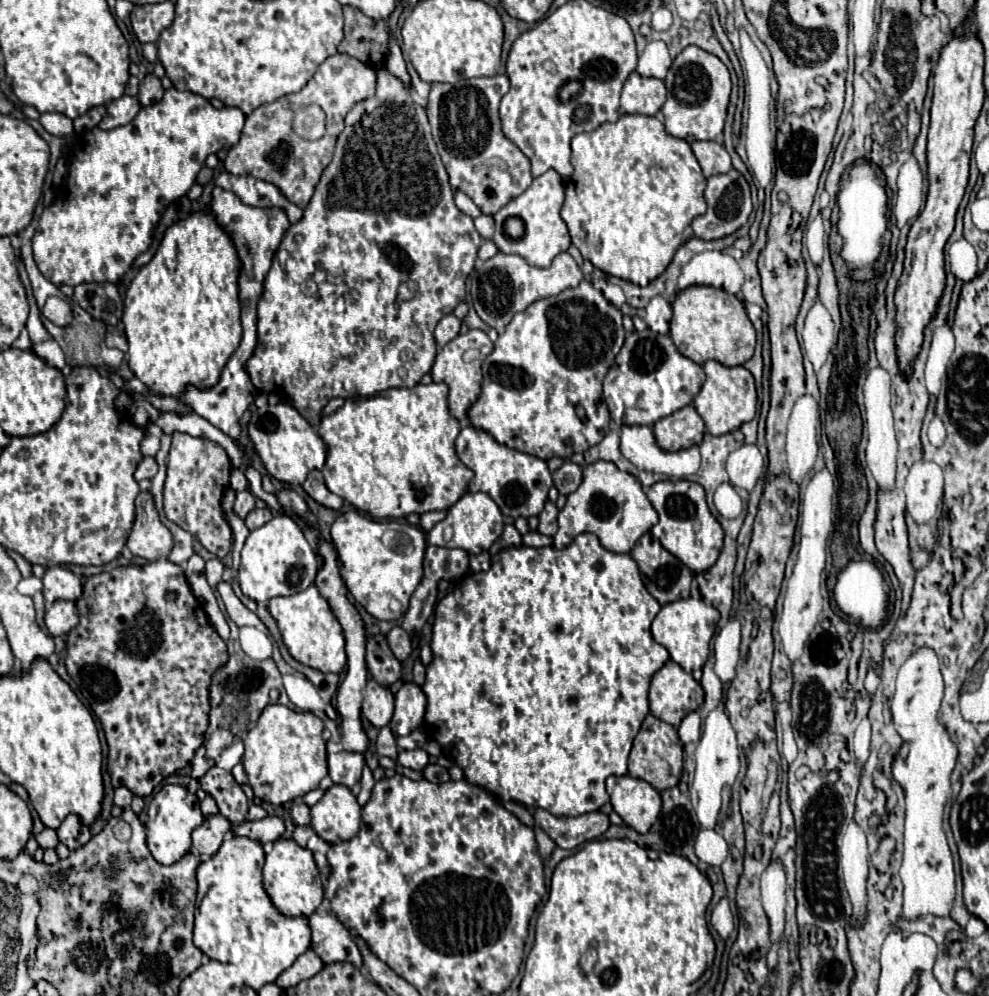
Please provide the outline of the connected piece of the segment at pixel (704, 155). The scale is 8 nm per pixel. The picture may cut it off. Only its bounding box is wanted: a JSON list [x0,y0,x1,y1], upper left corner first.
[692,142,732,178]

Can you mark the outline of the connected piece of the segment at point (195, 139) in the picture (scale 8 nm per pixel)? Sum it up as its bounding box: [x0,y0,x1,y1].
[32,88,246,286]

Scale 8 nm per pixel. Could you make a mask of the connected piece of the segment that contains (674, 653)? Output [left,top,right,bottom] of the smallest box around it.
[652,598,720,672]

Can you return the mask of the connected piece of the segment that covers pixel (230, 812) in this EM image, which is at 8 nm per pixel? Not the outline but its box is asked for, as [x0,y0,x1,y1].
[200,766,248,824]

